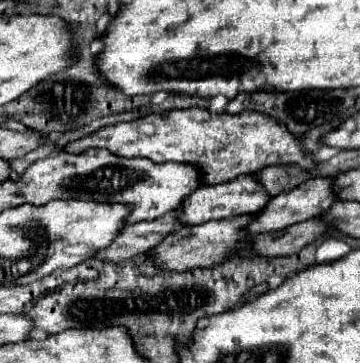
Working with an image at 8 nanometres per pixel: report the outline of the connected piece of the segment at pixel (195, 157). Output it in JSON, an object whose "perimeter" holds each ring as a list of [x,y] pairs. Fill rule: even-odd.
{"perimeter":[[[193,107],[193,109],[171,109],[165,113],[149,113],[149,115],[135,119],[135,121],[101,127],[83,139],[67,143],[63,149],[71,155],[79,155],[91,147],[107,149],[119,157],[145,157],[145,159],[151,159],[153,163],[173,161],[173,163],[197,165],[201,169],[201,181],[205,185],[217,185],[223,181],[231,181],[239,175],[253,175],[255,171],[267,167],[267,165],[297,165],[297,167],[307,169],[307,171],[311,171],[315,167],[315,163],[309,161],[305,157],[305,153],[301,151],[299,139],[295,135],[291,135],[287,131],[287,127],[283,127],[277,119],[267,117],[267,115],[259,115],[255,111],[243,111],[237,115],[231,115],[231,113],[215,113],[213,115],[207,109]]]}

